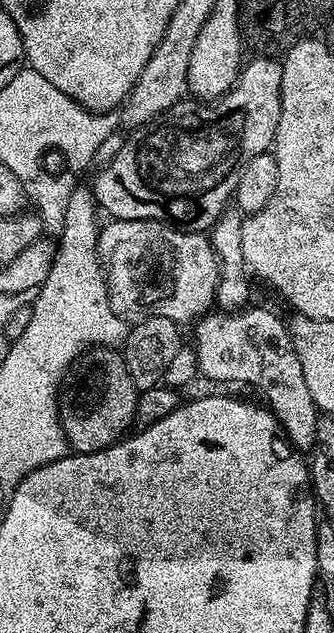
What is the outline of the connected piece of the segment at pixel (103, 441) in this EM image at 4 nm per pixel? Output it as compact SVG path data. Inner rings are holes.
M96 346L86 351L70 371L65 389L59 399L59 423L67 437L68 447L76 454L88 454L101 452L120 441L132 429L139 393L140 391L136 390L133 384L133 376L129 376L129 368L125 364L123 355L118 349Z

